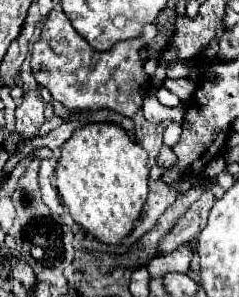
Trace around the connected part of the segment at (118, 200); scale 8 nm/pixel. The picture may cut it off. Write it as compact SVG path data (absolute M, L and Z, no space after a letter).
M116 124L78 128L62 146L56 188L74 222L104 244L120 244L136 226L148 196L148 154Z

